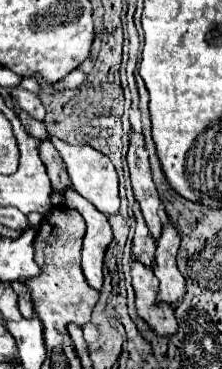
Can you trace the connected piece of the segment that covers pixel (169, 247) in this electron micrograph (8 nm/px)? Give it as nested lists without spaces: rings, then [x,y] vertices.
[[[165,225],[163,233],[157,241],[155,249],[155,265],[153,273],[159,279],[159,293],[157,293],[157,303],[165,305],[177,305],[183,295],[185,295],[185,279],[179,273],[175,265],[179,249],[179,235],[173,225]]]

